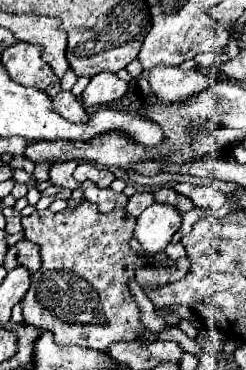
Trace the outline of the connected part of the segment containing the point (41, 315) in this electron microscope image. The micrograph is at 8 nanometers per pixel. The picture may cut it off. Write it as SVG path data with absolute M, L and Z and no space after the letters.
M86 200L76 208L66 208L62 212L52 212L50 208L46 208L22 218L24 234L30 242L40 244L42 258L42 266L34 274L30 274L30 288L20 302L24 322L36 328L50 330L58 344L74 344L100 352L108 352L108 346L122 340L140 340L140 332L148 332L148 328L142 324L142 312L130 292L130 280L140 266L152 264L148 264L130 248L134 224L136 218L128 216L124 208L114 208L112 212L102 214L98 212L96 204Z

